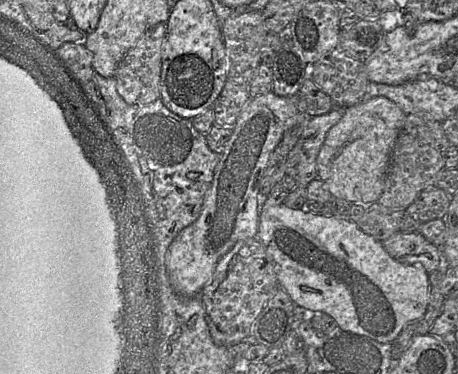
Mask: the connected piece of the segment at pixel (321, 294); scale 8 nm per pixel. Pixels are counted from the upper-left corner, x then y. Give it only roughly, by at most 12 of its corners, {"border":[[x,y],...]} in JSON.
{"border":[[264,203],[256,238],[296,306],[392,343],[429,273],[347,217]]}

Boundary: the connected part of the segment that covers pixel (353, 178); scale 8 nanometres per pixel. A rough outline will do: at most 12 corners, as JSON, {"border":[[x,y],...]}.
{"border":[[383,96],[345,108],[317,157],[335,198],[377,202],[405,119]]}

